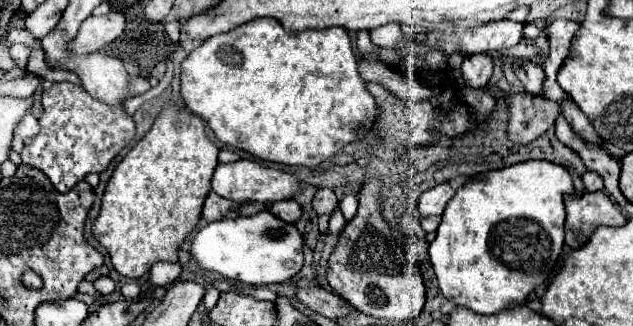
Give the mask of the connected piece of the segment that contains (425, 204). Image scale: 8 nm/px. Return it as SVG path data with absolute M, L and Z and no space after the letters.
M456 177L452 181L446 181L442 185L436 185L432 189L428 189L426 193L420 195L420 215L422 217L430 217L430 215L442 215L448 201L454 197L456 189L462 187L464 183L468 183L468 179L464 181L464 177Z

